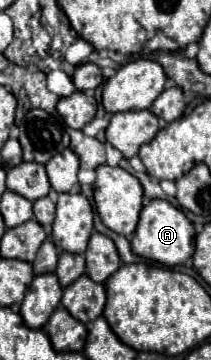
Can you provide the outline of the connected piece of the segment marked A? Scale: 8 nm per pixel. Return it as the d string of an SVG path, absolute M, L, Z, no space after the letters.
M151 199L141 209L139 223L137 223L135 235L131 239L131 251L139 257L157 261L161 265L175 267L175 265L185 263L193 255L193 235L195 235L195 229L191 225L191 221L183 215L183 211L173 207L169 201Z

